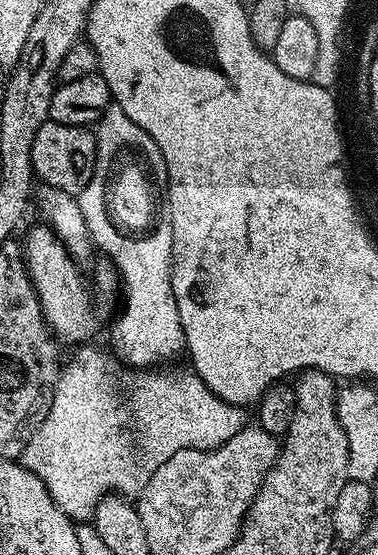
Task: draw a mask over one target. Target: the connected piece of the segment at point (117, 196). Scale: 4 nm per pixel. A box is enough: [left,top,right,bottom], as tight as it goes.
[76,104,184,369]

